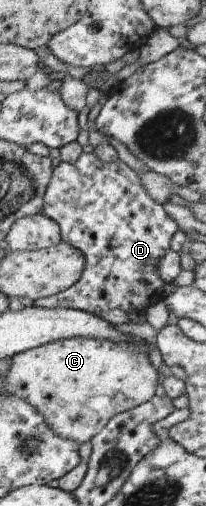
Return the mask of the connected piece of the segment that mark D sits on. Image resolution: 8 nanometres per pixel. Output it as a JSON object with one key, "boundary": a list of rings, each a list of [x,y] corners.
{"boundary":[[[92,153],[81,154],[77,163],[59,163],[44,195],[43,213],[54,219],[60,227],[62,241],[75,247],[85,257],[85,267],[76,284],[55,295],[39,298],[34,305],[41,308],[67,307],[95,314],[120,309],[125,313],[144,311],[148,304],[163,298],[164,281],[157,273],[158,265],[167,253],[173,235],[179,231],[177,221],[165,213],[145,191],[139,175],[120,159],[102,160]]]}

